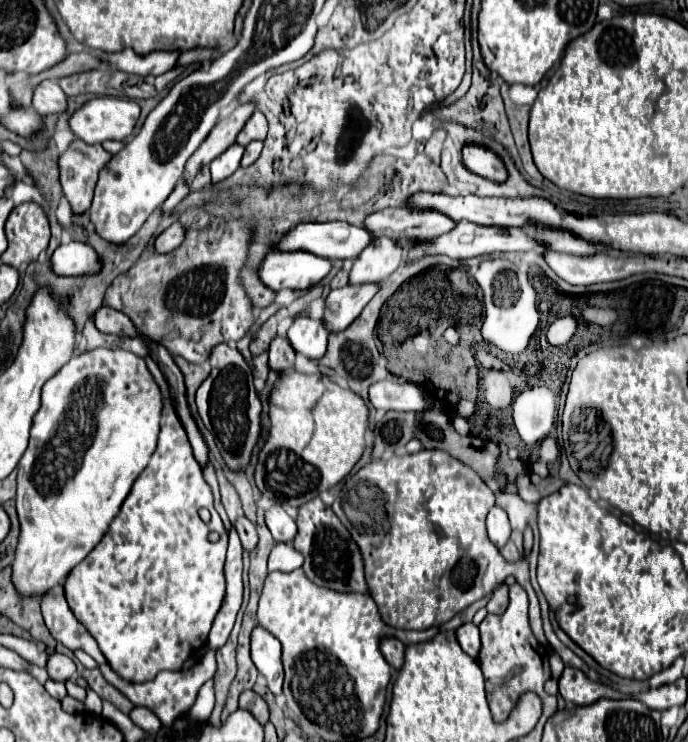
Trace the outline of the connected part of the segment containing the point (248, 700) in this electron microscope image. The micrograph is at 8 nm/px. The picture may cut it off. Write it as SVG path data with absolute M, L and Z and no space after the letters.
M254 690L242 692L242 696L240 696L240 708L252 712L252 714L260 720L260 724L266 724L266 722L268 722L268 714L270 714L270 712L268 712L268 704L266 704L266 700L264 700L260 694L256 694Z

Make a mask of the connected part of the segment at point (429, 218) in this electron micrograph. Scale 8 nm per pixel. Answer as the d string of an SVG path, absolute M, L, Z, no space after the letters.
M388 208L366 216L362 224L372 236L388 236L402 242L440 236L454 228L454 222L438 212L418 212L410 208Z

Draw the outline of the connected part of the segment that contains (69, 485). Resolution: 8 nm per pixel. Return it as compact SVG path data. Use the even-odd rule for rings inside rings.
M94 348L88 352L82 352L74 358L70 358L68 364L64 364L60 368L60 372L50 378L44 388L42 388L42 406L38 410L38 414L34 416L34 424L30 430L30 444L24 452L24 456L20 458L18 464L18 496L16 496L16 510L18 510L18 518L20 518L20 542L16 548L16 558L12 562L12 580L16 584L16 588L26 594L26 596L40 596L46 590L54 588L56 584L62 584L66 580L66 576L70 574L70 570L80 564L90 550L96 548L96 544L102 540L102 536L106 534L110 522L114 520L114 516L120 512L122 502L126 500L134 480L140 476L140 472L148 466L148 460L152 456L152 452L156 450L156 440L158 440L158 432L160 432L160 414L162 414L162 394L158 384L154 382L144 358L122 350L122 348Z

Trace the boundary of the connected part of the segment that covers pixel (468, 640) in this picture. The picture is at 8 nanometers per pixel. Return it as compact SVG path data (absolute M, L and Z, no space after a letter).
M468 622L468 624L462 624L458 630L456 630L456 638L462 646L462 650L476 658L478 656L478 650L480 650L480 634L478 634L478 626Z

